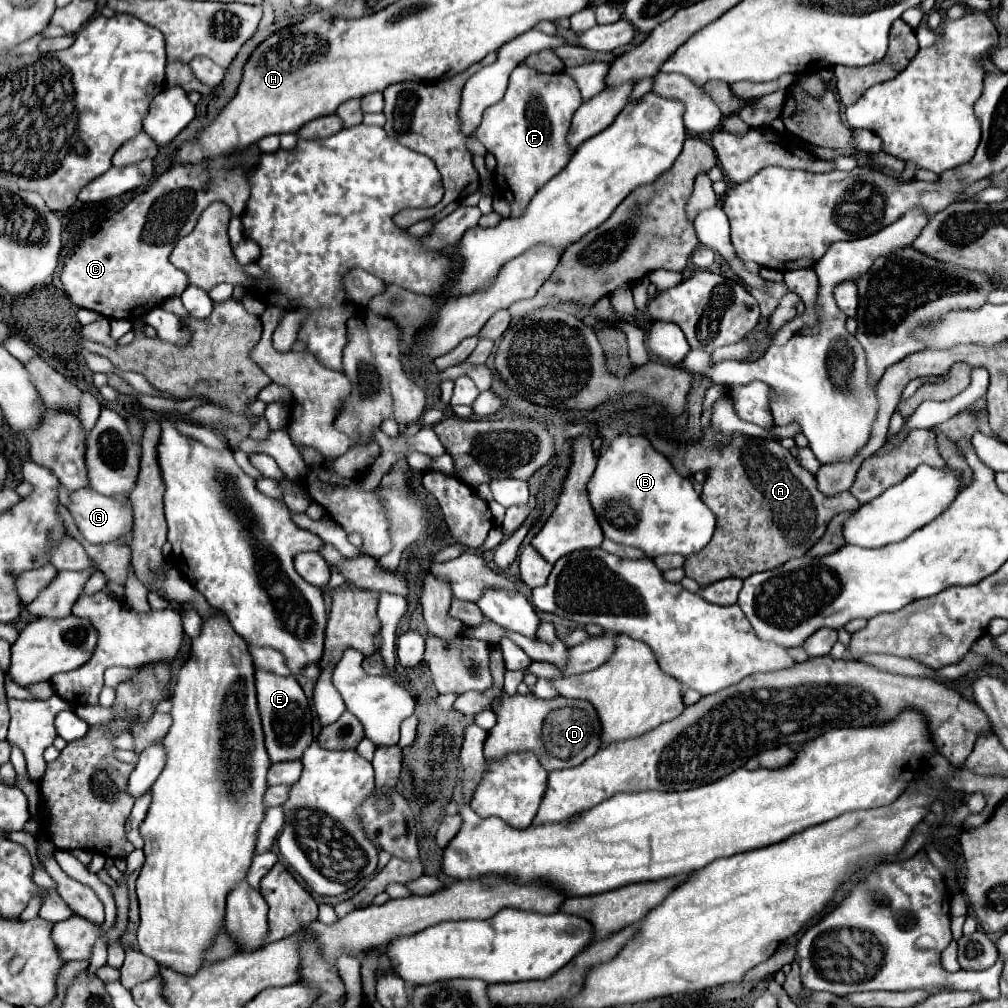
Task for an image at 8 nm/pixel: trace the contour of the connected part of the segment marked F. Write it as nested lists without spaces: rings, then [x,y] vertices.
[[[521,62],[509,76],[505,96],[485,110],[475,136],[497,158],[497,192],[509,202],[513,216],[519,216],[535,192],[569,162],[571,152],[565,136],[571,116],[579,106],[581,96],[577,82],[567,72],[543,74]]]

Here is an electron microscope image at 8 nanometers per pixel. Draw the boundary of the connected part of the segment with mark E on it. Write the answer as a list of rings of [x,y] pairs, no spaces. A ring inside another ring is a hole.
[[[255,666],[255,688],[257,688],[257,704],[265,732],[265,748],[273,762],[281,760],[297,760],[303,756],[303,750],[309,746],[311,736],[311,712],[307,698],[297,684],[295,676],[277,676],[263,668]]]

